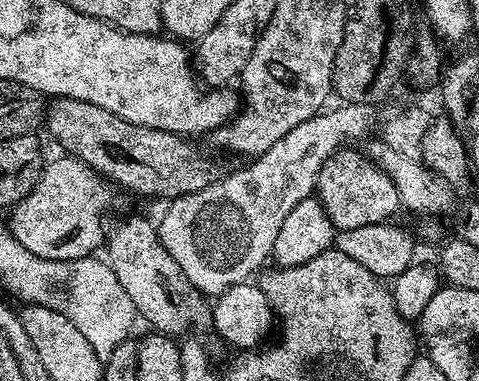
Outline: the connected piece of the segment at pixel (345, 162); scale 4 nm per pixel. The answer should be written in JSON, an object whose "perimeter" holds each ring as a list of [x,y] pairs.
{"perimeter":[[[351,146],[338,148],[328,158],[325,166],[321,166],[319,177],[315,183],[315,192],[325,210],[329,214],[329,222],[338,231],[354,230],[357,227],[370,224],[382,224],[392,219],[395,211],[400,211],[399,191],[389,178],[362,151]]]}

